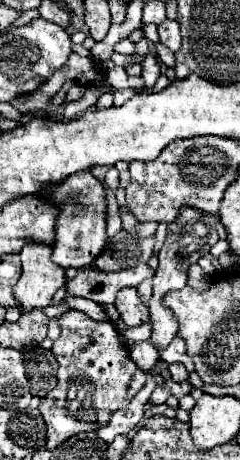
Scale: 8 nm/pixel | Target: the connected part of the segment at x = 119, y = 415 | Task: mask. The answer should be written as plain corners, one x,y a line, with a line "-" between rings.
158,362
153,370
155,373
146,375
147,381
144,387
140,390
140,393
136,394
131,404
129,404
125,410
113,412
109,424
105,424
105,426
101,426
101,428
97,430
97,436
99,436
101,440
105,440
107,444
111,444
115,436
119,436
119,434
129,434
129,432
141,422
141,418
144,416
145,402
149,400
156,387
155,374
160,374
162,372
161,370
167,369
168,366
166,362

